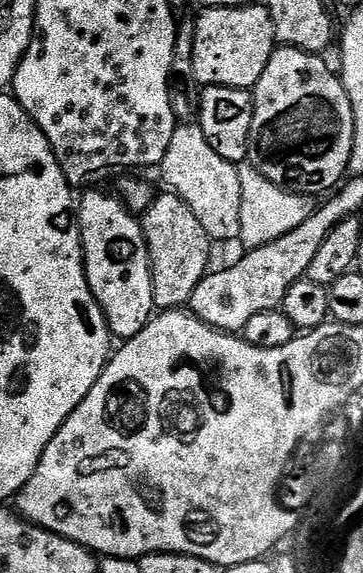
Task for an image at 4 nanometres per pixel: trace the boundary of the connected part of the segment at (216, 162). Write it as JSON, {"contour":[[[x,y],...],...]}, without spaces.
{"contour":[[[198,123],[176,125],[159,172],[172,193],[185,200],[214,243],[238,241],[241,230],[241,184],[238,167],[213,151]]]}

